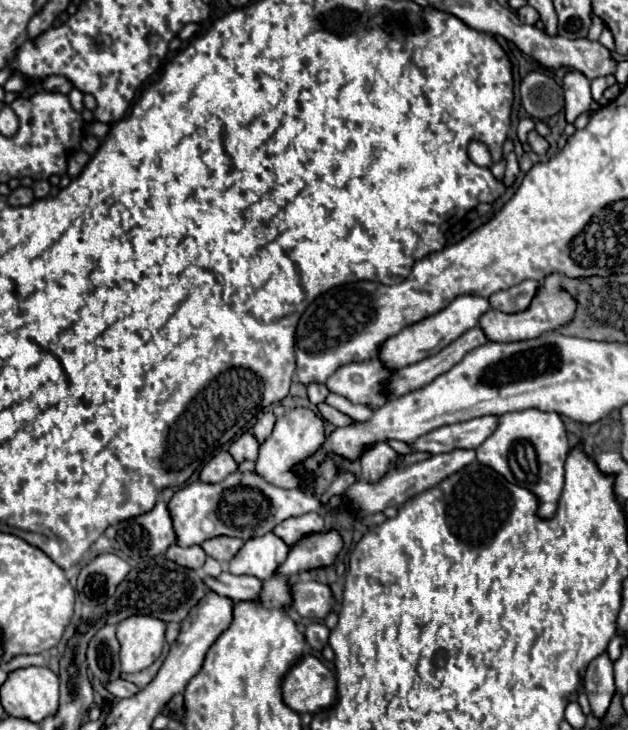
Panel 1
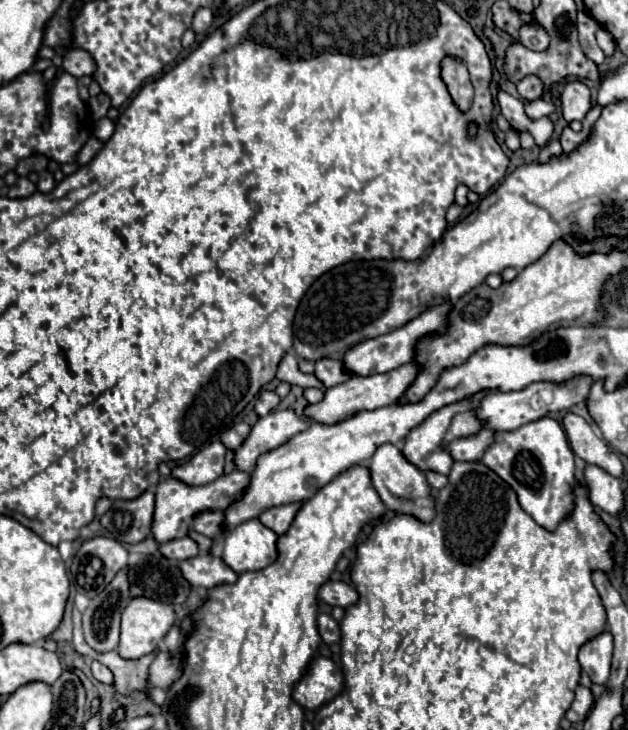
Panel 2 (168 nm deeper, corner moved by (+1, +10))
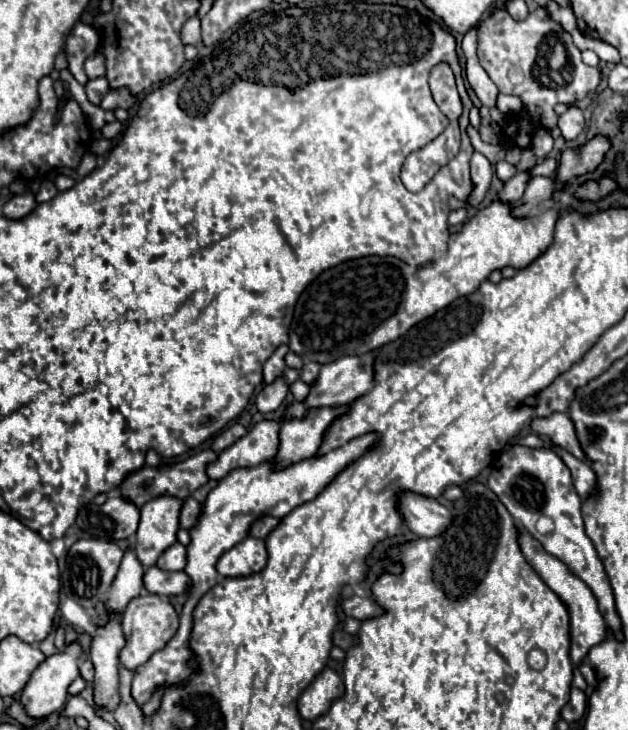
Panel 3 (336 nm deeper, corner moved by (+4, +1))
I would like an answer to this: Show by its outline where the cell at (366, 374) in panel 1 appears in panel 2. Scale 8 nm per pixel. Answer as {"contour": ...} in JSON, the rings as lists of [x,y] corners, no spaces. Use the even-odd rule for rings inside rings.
{"contour":[[[322,358],[316,362],[316,378],[320,382],[324,382],[328,388],[330,386],[338,386],[342,382],[346,382],[348,378],[352,378],[352,374],[348,374],[344,370],[344,362],[342,360],[330,360],[330,358]]]}

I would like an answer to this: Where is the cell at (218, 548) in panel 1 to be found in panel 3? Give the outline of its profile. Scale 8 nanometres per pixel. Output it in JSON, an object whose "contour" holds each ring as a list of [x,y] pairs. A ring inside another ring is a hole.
{"contour":[[[193,497],[185,499],[183,501],[183,507],[181,507],[181,515],[179,515],[179,525],[183,529],[191,529],[197,523],[199,513],[201,513],[201,503],[195,501]]]}

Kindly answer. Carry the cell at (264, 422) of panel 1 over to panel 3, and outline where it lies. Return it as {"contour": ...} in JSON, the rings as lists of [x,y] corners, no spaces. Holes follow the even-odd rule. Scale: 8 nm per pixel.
{"contour":[[[283,375],[277,377],[273,383],[265,385],[265,387],[259,391],[259,395],[257,395],[257,399],[255,399],[257,409],[259,409],[261,413],[275,411],[275,409],[285,401],[287,391],[289,391],[289,385],[285,383],[285,377],[283,377]]]}

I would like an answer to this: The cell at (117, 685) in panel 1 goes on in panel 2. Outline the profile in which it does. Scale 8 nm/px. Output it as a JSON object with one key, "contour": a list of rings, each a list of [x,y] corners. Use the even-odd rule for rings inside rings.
{"contour":[[[92,662],[92,674],[102,684],[112,684],[114,682],[114,674],[104,664],[100,664],[100,662]]]}

